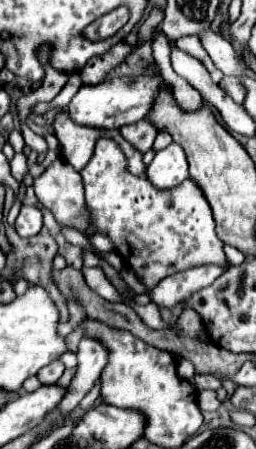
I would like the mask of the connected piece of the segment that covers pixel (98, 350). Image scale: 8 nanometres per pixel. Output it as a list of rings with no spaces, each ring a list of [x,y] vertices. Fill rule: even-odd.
[[[84,336],[80,340],[76,356],[78,356],[78,372],[70,384],[70,394],[66,394],[62,406],[58,406],[58,410],[50,414],[50,418],[46,418],[46,422],[42,422],[42,426],[36,426],[32,432],[44,430],[48,424],[52,424],[58,418],[58,412],[70,412],[80,404],[80,400],[86,396],[86,392],[94,386],[94,382],[102,374],[108,362],[108,348],[100,340]]]

